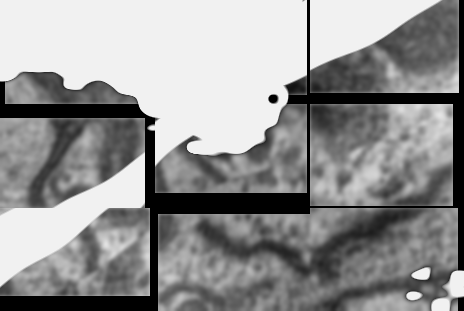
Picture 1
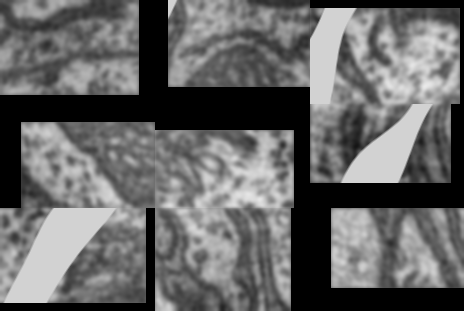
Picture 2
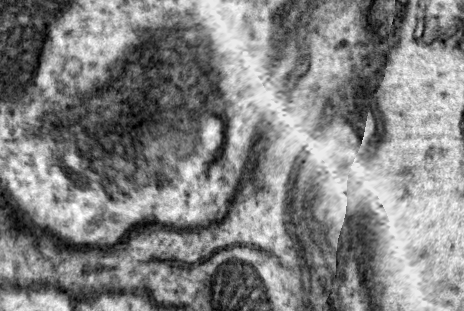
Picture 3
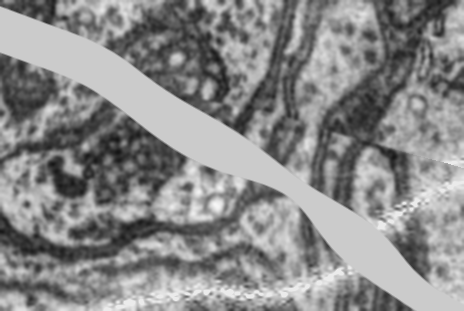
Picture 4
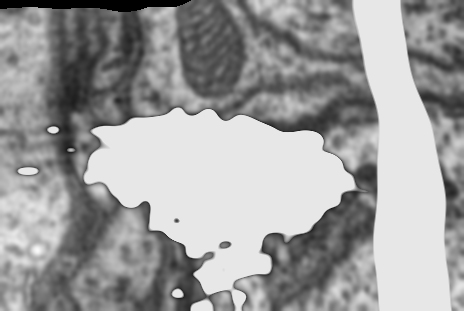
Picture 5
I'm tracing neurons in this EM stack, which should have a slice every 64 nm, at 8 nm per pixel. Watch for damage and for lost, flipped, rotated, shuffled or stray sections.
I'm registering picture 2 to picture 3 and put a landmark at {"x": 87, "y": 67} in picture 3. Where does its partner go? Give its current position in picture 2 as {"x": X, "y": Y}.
{"x": 73, "y": 197}

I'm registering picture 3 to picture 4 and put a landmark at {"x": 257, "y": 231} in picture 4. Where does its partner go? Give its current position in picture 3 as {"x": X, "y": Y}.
{"x": 247, "y": 228}

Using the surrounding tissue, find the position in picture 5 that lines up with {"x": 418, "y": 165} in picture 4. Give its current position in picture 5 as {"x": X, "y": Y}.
{"x": 64, "y": 194}

